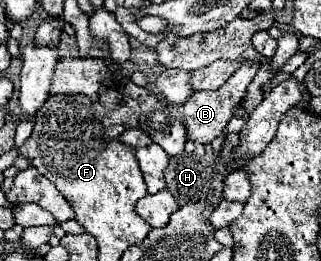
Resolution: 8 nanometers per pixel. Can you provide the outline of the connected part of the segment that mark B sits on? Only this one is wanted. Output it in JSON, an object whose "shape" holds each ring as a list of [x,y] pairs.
{"shape":[[[247,60],[221,88],[217,88],[217,90],[199,90],[191,98],[185,100],[185,104],[183,104],[183,124],[185,124],[187,140],[209,144],[211,140],[215,140],[221,134],[221,130],[231,120],[233,110],[245,98],[245,90],[249,86],[249,82],[253,80],[255,72],[259,70],[259,66],[261,64],[255,62],[255,60]]]}

